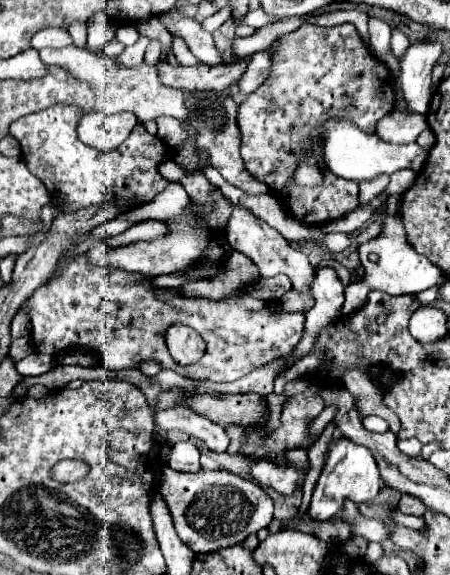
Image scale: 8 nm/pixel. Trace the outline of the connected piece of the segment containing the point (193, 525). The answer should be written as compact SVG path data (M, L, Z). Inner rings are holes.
M166 471L158 493L166 501L178 537L194 553L206 553L238 545L246 539L246 535L250 535L250 531L260 531L272 521L272 499L258 485L230 471ZM208 487L218 487L218 501L210 497Z

